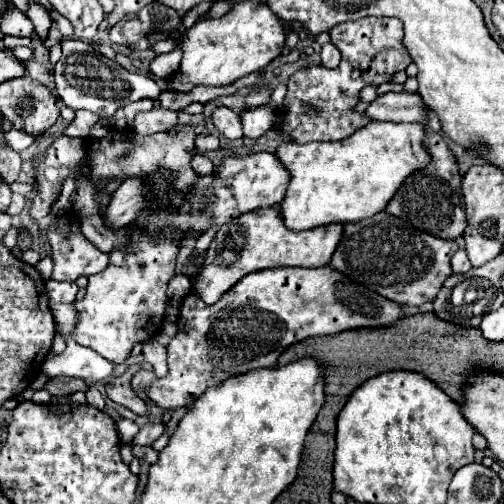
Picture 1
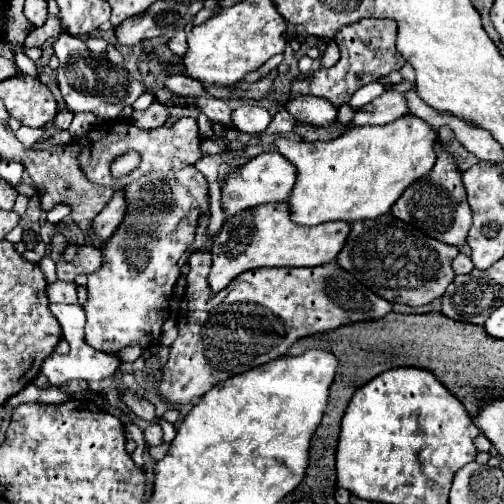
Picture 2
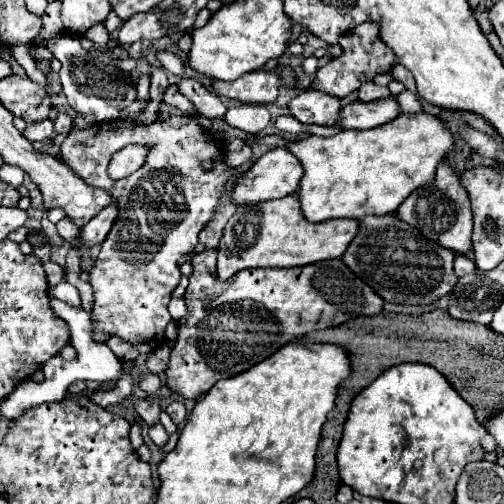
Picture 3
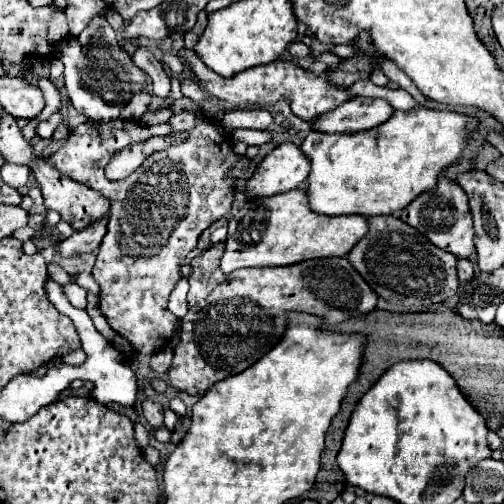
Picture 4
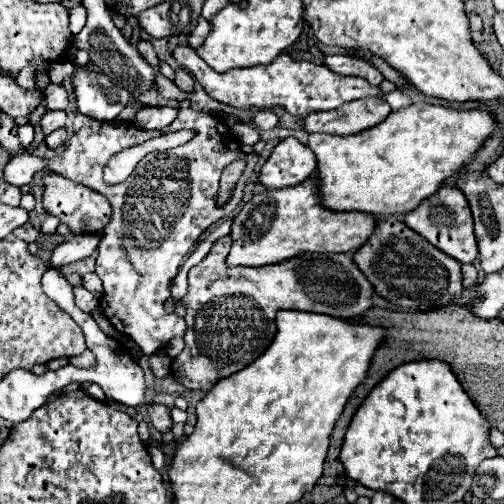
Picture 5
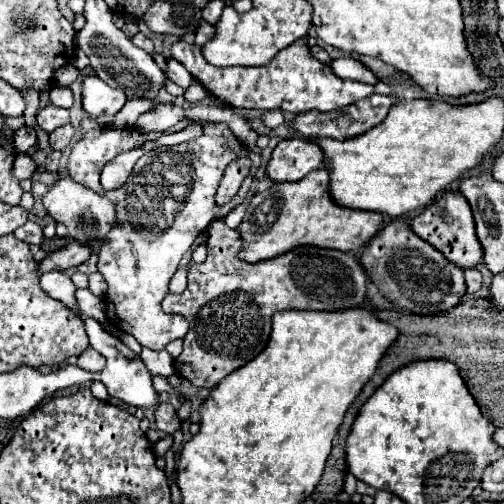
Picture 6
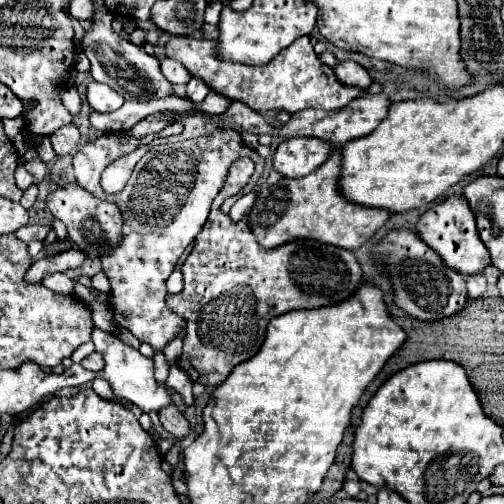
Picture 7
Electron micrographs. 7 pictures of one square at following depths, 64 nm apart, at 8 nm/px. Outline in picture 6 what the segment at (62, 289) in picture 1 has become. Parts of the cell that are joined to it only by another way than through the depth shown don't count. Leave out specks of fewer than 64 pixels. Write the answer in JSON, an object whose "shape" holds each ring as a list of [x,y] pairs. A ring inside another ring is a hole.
{"shape":[[[88,288],[76,290],[76,300],[78,300],[78,306],[80,306],[80,310],[84,314],[94,316],[96,320],[100,320],[100,318],[106,316],[106,312],[104,312],[104,300],[96,298]]]}

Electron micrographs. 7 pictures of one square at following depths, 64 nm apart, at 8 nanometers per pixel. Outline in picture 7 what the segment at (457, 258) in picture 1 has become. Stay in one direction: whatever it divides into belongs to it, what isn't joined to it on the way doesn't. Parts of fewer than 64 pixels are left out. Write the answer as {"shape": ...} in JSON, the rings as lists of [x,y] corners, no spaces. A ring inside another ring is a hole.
{"shape":[[[472,274],[472,276],[466,276],[466,284],[468,284],[468,296],[476,298],[476,296],[484,294],[486,278],[482,274]]]}

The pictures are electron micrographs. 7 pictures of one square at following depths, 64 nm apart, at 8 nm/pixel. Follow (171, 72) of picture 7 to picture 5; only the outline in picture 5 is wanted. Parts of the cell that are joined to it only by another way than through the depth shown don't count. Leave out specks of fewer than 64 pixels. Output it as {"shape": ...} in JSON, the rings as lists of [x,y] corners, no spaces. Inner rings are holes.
{"shape":[[[178,70],[176,72],[176,86],[182,92],[194,92],[196,90],[196,80],[186,70]]]}

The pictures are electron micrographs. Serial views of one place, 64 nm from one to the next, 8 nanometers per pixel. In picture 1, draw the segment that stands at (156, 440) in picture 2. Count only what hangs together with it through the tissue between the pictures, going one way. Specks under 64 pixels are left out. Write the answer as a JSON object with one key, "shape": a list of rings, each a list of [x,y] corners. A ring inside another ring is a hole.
{"shape":[[[146,424],[140,428],[140,432],[132,438],[130,444],[140,444],[140,446],[150,446],[160,434],[164,432],[164,424]]]}

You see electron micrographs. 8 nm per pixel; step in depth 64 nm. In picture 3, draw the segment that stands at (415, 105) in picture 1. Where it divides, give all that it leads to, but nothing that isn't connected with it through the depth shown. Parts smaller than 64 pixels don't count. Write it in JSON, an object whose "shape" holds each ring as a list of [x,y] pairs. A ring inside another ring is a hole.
{"shape":[[[396,96],[380,98],[374,102],[350,102],[346,108],[340,110],[340,124],[342,128],[352,128],[352,130],[366,130],[366,128],[376,128],[382,126],[396,116],[400,116],[400,106]]]}

